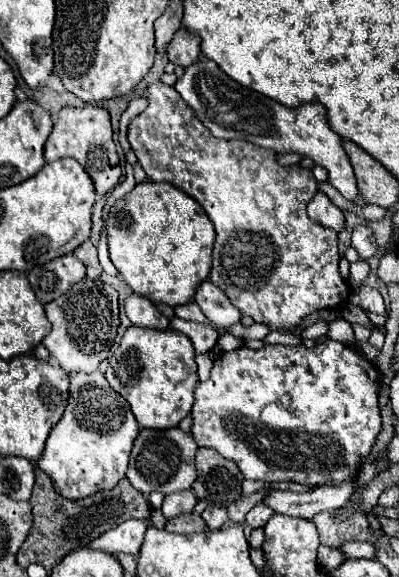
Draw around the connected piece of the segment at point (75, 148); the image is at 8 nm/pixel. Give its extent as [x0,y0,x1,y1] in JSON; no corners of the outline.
[45,106,121,196]

